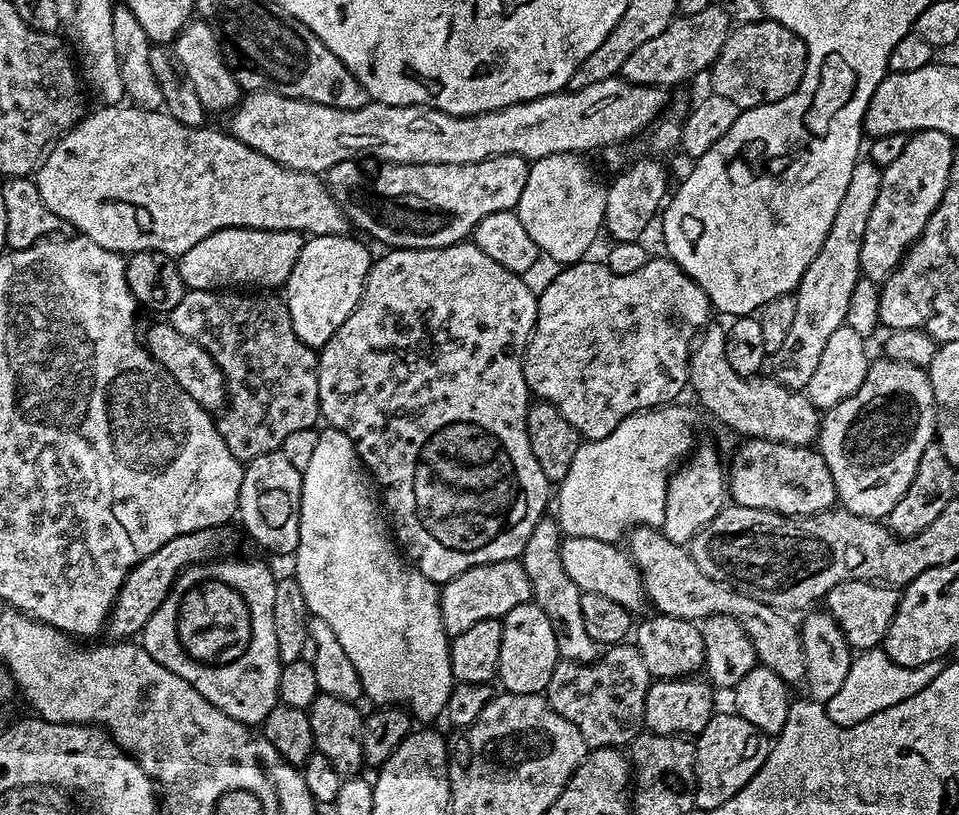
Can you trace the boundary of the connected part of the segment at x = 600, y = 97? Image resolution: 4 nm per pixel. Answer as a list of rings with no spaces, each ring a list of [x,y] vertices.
[[[613,78],[606,82],[594,82],[594,86],[586,86],[577,92],[561,90],[553,96],[527,100],[500,108],[497,112],[483,112],[477,116],[451,116],[433,108],[403,108],[375,102],[358,110],[338,110],[334,106],[322,106],[309,100],[291,100],[289,96],[273,92],[249,92],[230,113],[230,135],[238,142],[258,150],[258,154],[266,154],[266,158],[270,158],[275,164],[299,172],[317,174],[327,173],[338,162],[357,158],[375,158],[389,164],[473,164],[495,156],[523,156],[525,160],[533,162],[544,156],[563,152],[587,154],[591,148],[603,150],[609,146],[623,145],[623,140],[630,139],[644,127],[647,129],[661,115],[660,96],[661,89],[628,84],[624,80]]]

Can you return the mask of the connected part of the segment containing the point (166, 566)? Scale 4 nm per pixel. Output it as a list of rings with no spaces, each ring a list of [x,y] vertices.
[[[227,527],[207,528],[206,530],[194,530],[190,534],[178,534],[178,538],[170,538],[166,546],[158,546],[154,554],[142,558],[138,566],[126,574],[122,586],[118,590],[118,598],[114,602],[112,612],[108,615],[106,632],[113,641],[124,642],[129,638],[136,638],[143,633],[146,622],[162,606],[166,594],[170,594],[172,584],[188,568],[194,564],[211,562],[221,555],[220,552],[228,544]]]

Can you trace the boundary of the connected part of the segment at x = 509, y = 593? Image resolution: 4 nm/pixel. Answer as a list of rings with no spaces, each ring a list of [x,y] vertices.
[[[519,560],[474,566],[447,580],[440,588],[440,617],[444,623],[444,633],[451,638],[463,634],[470,626],[486,618],[500,620],[510,610],[514,610],[514,606],[522,606],[531,600],[530,578],[526,578],[526,570]]]

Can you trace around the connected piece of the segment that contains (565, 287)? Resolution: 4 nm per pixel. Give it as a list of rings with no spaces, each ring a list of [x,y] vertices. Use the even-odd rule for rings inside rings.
[[[592,258],[559,271],[536,302],[536,328],[524,352],[529,393],[537,401],[554,405],[585,441],[606,438],[636,412],[671,405],[688,384],[688,357],[694,337],[709,327],[708,315],[714,312],[706,290],[667,258],[650,258],[634,274],[614,274],[607,263],[595,264]]]

